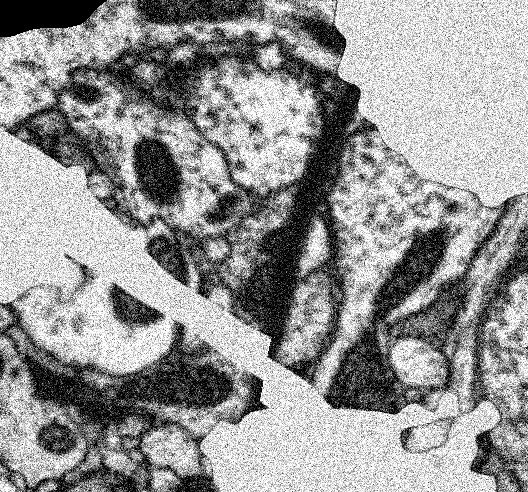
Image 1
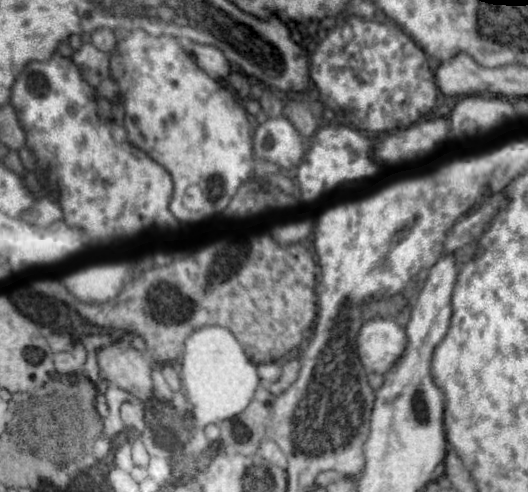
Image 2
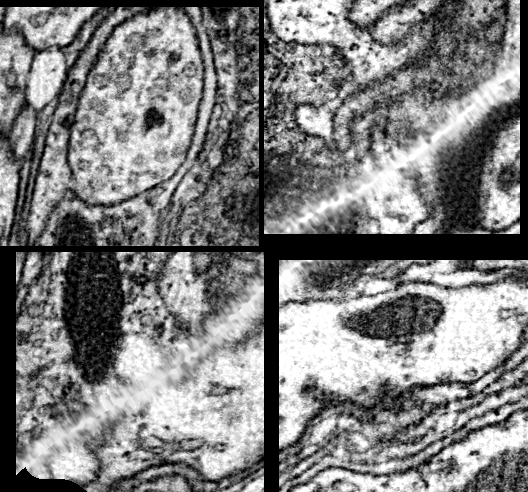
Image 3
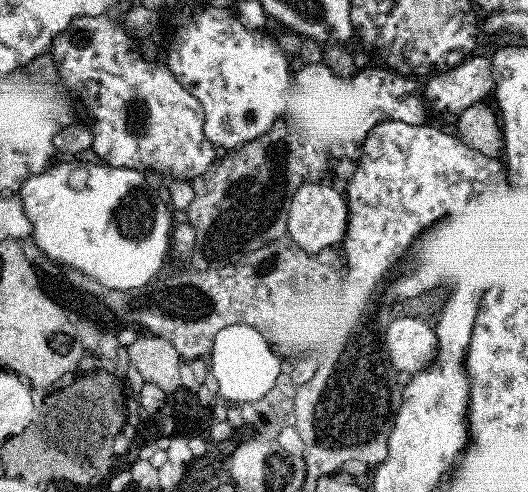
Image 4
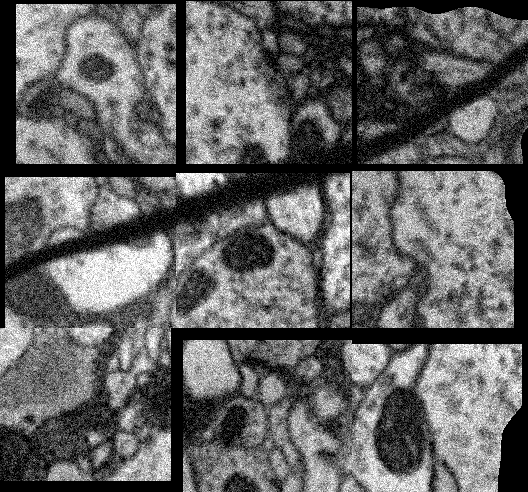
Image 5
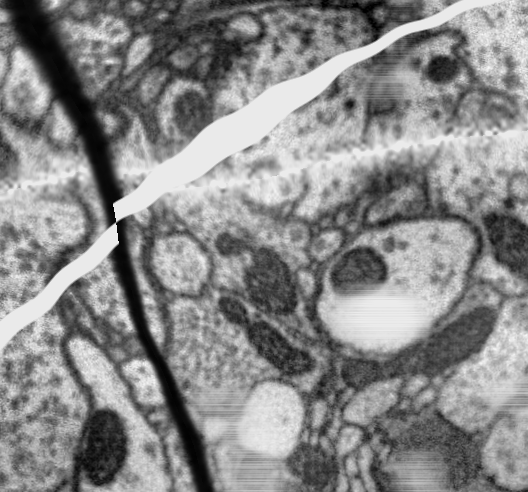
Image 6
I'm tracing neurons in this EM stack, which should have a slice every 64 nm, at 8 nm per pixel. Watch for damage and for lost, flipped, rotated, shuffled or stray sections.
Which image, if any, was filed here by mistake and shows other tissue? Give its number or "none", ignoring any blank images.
3

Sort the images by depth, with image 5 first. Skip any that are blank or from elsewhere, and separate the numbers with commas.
5, 6, 2, 4, 1

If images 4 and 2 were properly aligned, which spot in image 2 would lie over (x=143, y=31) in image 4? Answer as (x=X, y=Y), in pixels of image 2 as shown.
(x=98, y=77)

